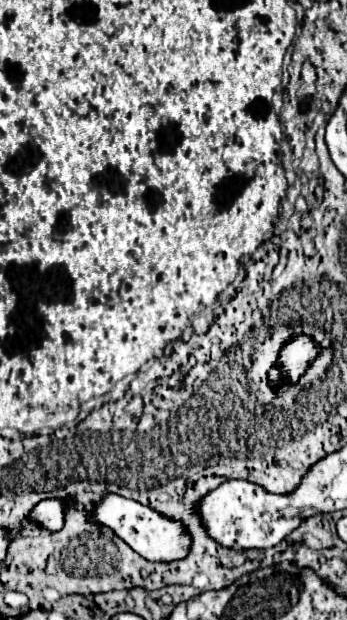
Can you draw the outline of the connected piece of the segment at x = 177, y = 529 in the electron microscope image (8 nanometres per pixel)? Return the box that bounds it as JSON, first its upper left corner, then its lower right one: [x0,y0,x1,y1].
[88,493,190,563]

